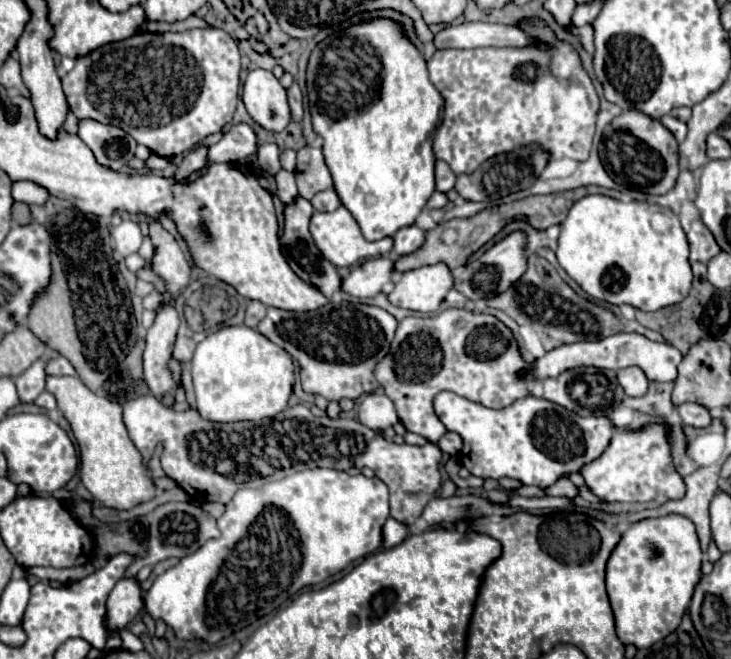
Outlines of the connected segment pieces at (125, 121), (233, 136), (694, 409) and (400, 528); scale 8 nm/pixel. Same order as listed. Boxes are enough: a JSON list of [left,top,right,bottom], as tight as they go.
[[63,27,239,157],[209,123,257,163],[677,403,711,427],[383,517,409,549]]

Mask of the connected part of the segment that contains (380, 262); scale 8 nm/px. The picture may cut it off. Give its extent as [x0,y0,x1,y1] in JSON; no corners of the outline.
[343,257,393,297]

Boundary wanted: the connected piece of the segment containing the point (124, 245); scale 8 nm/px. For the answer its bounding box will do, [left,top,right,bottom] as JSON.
[111,219,143,257]

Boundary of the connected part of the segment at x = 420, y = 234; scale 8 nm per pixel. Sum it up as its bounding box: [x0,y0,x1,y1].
[393,225,425,259]

